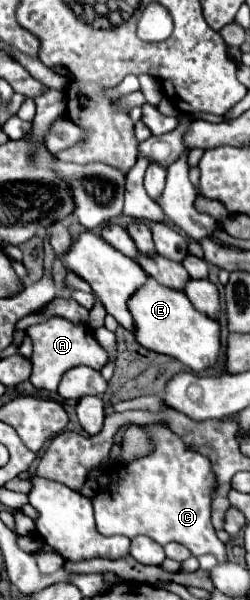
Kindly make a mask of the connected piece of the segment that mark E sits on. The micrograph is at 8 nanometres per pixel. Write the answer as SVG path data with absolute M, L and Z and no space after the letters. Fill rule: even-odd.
M147 279L139 291L127 301L127 307L133 315L135 323L135 339L145 349L155 353L171 355L187 365L191 371L203 371L217 361L219 355L219 323L209 315L197 311L183 291L175 291L171 287L163 287L155 279Z

